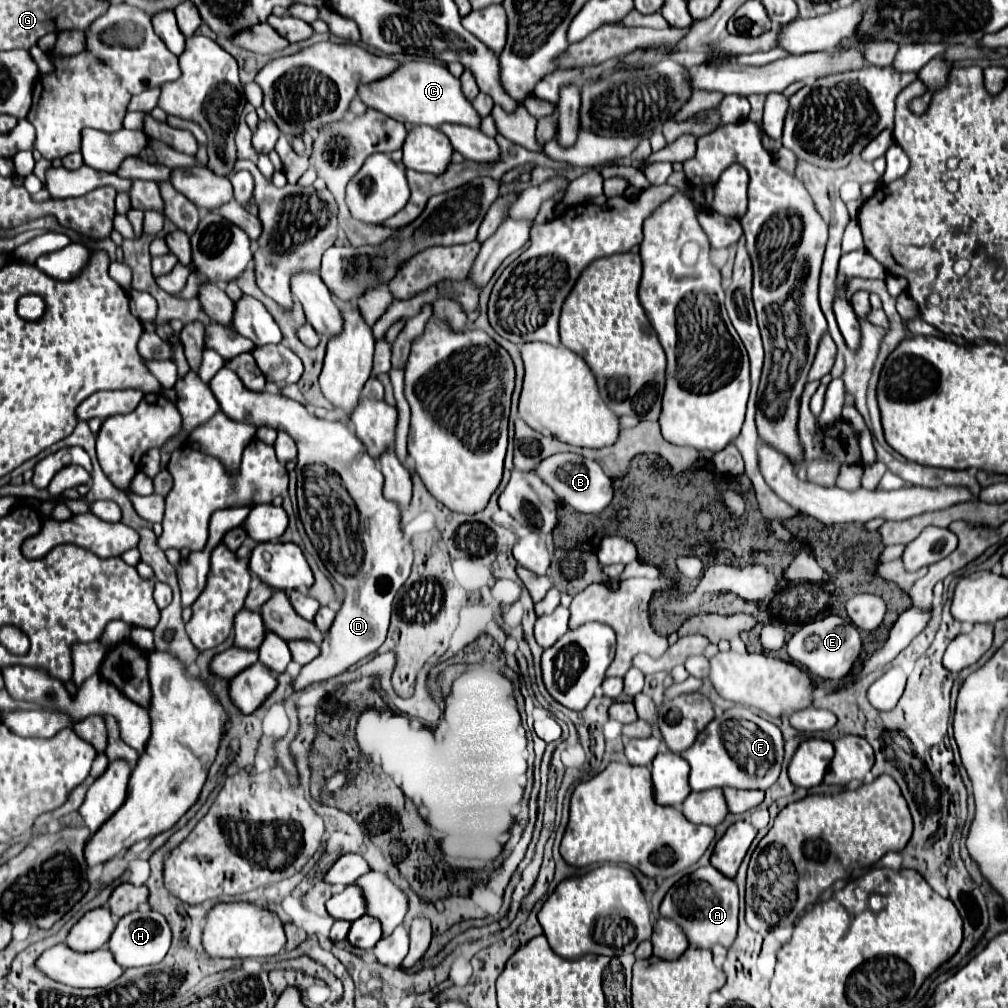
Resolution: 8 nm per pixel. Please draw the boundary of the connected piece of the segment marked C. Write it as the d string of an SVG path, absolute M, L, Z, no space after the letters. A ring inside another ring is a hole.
M404 62L394 76L386 80L378 80L378 84L366 84L362 86L362 92L358 92L360 100L402 124L426 124L432 128L440 128L442 124L462 124L470 128L480 128L480 114L474 112L472 102L464 96L462 84L456 76L450 74L450 70L442 64L430 64L430 62Z

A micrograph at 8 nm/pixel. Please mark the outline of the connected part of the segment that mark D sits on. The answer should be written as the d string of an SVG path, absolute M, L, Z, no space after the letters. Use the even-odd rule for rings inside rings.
M224 366L218 370L218 374L210 380L210 390L214 392L220 410L226 412L232 420L246 420L254 426L272 426L276 430L286 430L294 442L296 442L298 454L296 469L305 469L310 464L326 464L326 466L312 466L312 472L322 474L316 478L322 478L322 516L334 516L334 524L320 522L320 512L306 512L308 508L306 498L300 496L300 518L306 528L308 538L312 540L318 556L326 564L328 572L334 576L336 582L340 582L346 590L346 598L342 608L336 614L336 620L326 634L326 640L320 646L320 656L314 658L310 664L306 664L300 674L292 680L294 690L304 690L310 684L324 682L332 676L338 676L346 672L352 664L360 662L368 654L376 652L380 644L386 638L390 614L392 614L392 600L400 586L406 582L412 570L414 562L414 548L412 542L404 536L402 530L402 514L396 502L386 500L382 494L384 488L384 476L378 468L378 462L366 452L364 444L358 440L358 436L340 422L328 422L320 420L314 414L310 414L302 404L282 396L282 394L268 394L268 392L248 392L238 378L234 370ZM332 470L340 474L342 484L354 496L354 502L358 504L358 524L354 528L344 526L344 514L338 510L338 502L334 498L332 490ZM362 526L366 530L366 544L362 544Z

